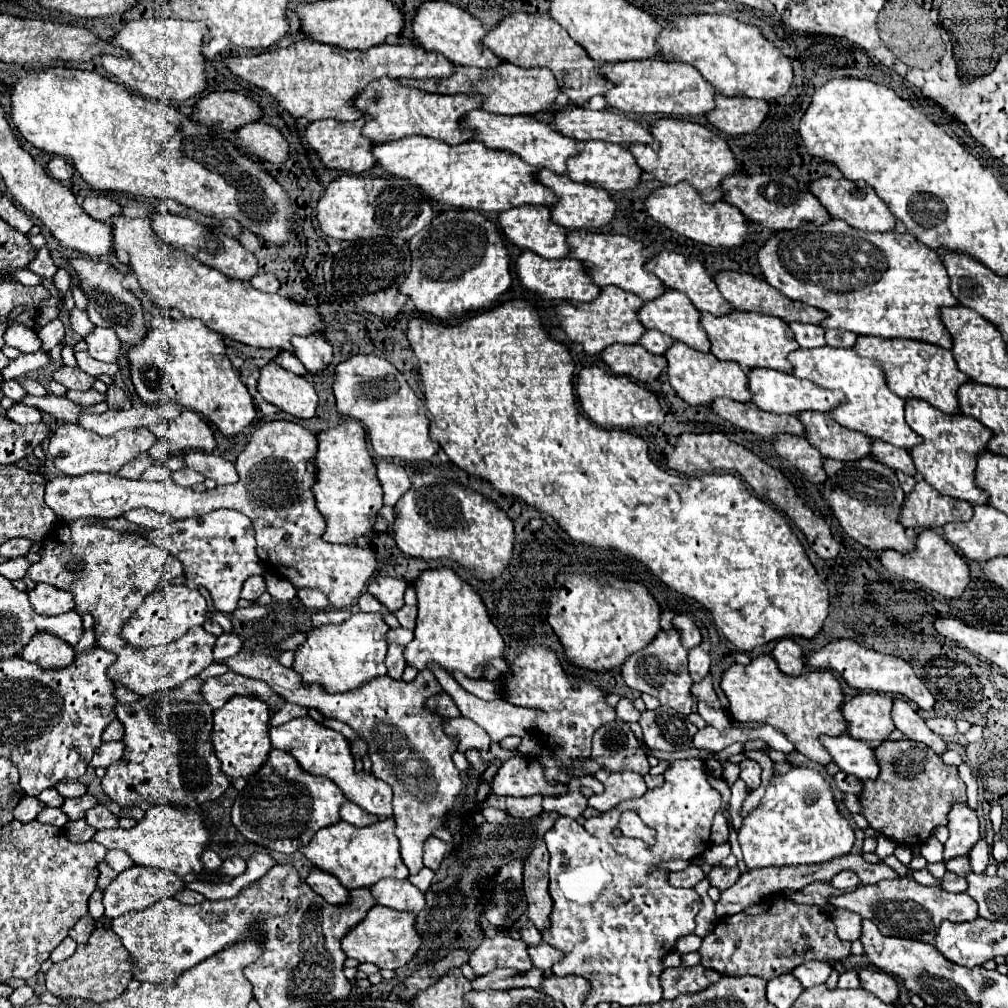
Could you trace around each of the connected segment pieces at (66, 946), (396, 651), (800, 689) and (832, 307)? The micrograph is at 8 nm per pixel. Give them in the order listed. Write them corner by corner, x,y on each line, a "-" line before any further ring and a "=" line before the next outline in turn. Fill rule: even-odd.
66,937
66,939
52,951
52,961
58,963
58,961
70,957
74,951
76,951
76,941
74,941
72,937
=
390,645
388,653
386,653
386,667
388,667
388,675
392,679
400,679
402,671
406,667
406,659
404,659
404,647
402,645
=
760,655
750,665
734,663
722,675
722,689
730,701
730,713
736,721
758,721
782,729
798,753
820,765
832,763
830,753
820,743
820,735
842,735
848,731
842,715
844,693
840,681
830,671
786,677
770,655
=
832,219
826,225
800,225
798,231
778,231
766,245
758,251
758,263
762,267
764,279
786,297
818,307
828,313
824,329
848,329
858,335
876,337
904,337
920,339
938,347
952,349
952,337
942,325
940,309
958,305
956,297
950,293
950,277
938,253
930,253
910,233
864,233
852,229
846,221

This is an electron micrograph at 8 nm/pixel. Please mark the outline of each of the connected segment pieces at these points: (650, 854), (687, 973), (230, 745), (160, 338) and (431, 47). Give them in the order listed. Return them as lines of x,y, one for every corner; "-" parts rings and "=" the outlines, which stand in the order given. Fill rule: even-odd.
682,759
682,761
670,761
670,769
664,773
666,781
664,785
656,789
648,789
638,799
626,799
620,801
614,809
604,811
596,817
586,819
582,825
588,833
594,837
606,839
618,853
628,855
632,861
646,863
646,865
660,865
662,861
674,861
674,859
694,859
702,855
710,847
710,827
716,811
722,805
722,795
708,783
706,779
706,767
702,759
-
634,809
640,813
642,821
656,829
656,845
648,847
646,843
638,839
628,839
624,835
616,835
618,817
622,811
=
694,965
694,967
674,967
674,969
664,969
662,973
662,989
664,989
664,999
674,999
682,993
698,993
716,983
722,975
714,969
708,969
704,965
=
232,697
222,709
214,711
214,753
222,763
222,771
230,779
250,777
264,767
270,755
270,737
268,737
268,705
256,701
254,697
=
164,317
160,327
150,329
146,333
146,337
142,339
142,343
138,343
126,351
126,359
130,363
132,385
144,403
174,401
186,409
200,413
202,417
208,417
208,421
212,421
224,437
232,437
232,435
240,433
256,417
254,399
248,393
246,385
240,381
240,375
234,371
234,367
226,355
224,337
218,335
216,331
208,329
198,319
=
428,1
424,3
414,19
414,35
418,37
420,45
428,51
442,53
448,57
454,65
470,65
470,67
480,67
480,69
490,69
490,67
500,67
504,59
496,57
490,49
484,47
482,39
486,37
484,25
464,11
458,5
452,5
448,1

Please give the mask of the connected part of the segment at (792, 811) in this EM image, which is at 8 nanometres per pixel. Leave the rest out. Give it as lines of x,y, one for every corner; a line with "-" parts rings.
792,763
788,773
778,773
770,779
762,803
744,819
738,841
748,869
822,863
850,853
854,845
854,829
838,811
832,787
822,773

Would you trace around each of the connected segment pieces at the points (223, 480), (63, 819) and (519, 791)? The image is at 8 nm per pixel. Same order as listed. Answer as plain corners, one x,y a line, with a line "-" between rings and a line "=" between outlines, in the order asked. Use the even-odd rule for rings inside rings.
188,451
184,455
184,465
188,469
202,473
208,479
214,479
218,485
228,485
228,483
238,481
238,473
236,473
234,463
230,463
218,455
212,455
212,453
=
44,807
36,819
40,823
48,823
54,827
64,827
68,823
68,817
66,817
66,813
62,813
62,809
50,809
50,807
=
512,757
498,769
492,791
504,797
528,797
528,795
558,795
566,791
566,785
546,785
542,777
542,765
538,757

